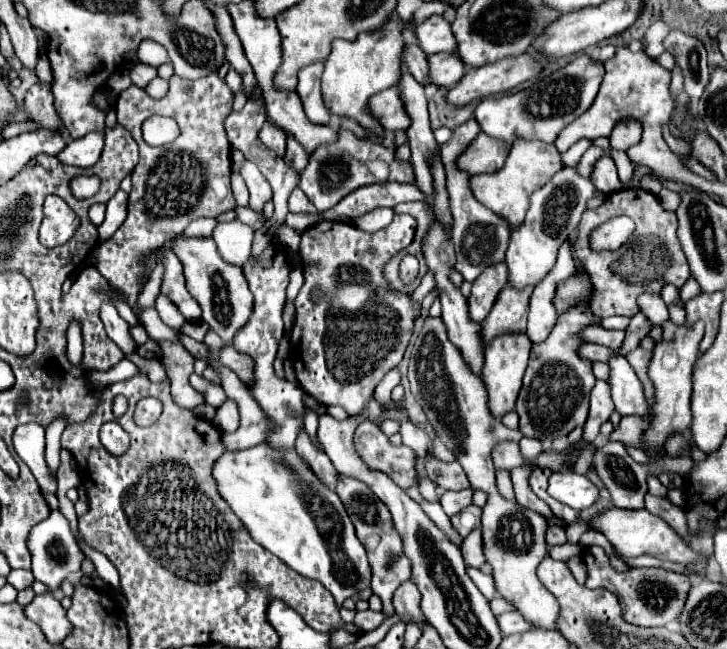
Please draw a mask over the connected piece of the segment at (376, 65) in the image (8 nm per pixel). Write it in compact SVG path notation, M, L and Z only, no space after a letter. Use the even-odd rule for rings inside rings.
M390 16L378 32L364 32L354 42L340 42L332 44L332 52L324 62L324 76L322 76L322 90L326 96L326 104L334 116L350 116L360 122L362 128L382 134L382 124L372 116L368 110L368 100L390 86L396 86L404 74L402 64L402 48L406 48L404 32L414 32L414 26L400 16Z

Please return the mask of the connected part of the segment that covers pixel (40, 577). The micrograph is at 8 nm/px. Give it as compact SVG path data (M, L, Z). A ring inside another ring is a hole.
M52 510L50 516L42 522L38 522L32 530L30 530L30 536L28 536L28 550L30 550L30 556L32 556L32 574L38 582L44 582L50 592L58 590L62 580L70 574L70 572L78 572L80 570L80 564L84 560L84 554L82 550L78 548L72 532L70 532L70 526L68 526L68 520L62 516L60 510Z

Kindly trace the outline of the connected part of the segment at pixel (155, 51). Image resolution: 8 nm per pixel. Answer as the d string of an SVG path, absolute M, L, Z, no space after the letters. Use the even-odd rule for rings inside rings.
M144 40L144 42L140 44L140 48L138 48L138 58L140 58L140 62L150 64L150 66L156 66L156 68L158 68L160 64L168 62L166 50L164 50L160 44L152 42L152 40Z

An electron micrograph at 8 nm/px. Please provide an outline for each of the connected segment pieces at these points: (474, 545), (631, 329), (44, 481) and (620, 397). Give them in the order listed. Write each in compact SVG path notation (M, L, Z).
M476 528L474 532L470 532L464 538L462 556L464 556L464 564L468 568L482 568L486 564L484 550L482 550L482 530L480 528Z
M642 312L636 314L636 316L630 320L630 326L628 326L628 330L626 330L626 340L624 340L624 346L622 346L620 354L626 356L630 350L634 350L634 348L640 344L640 340L642 340L644 336L648 336L648 332L650 332L650 322L646 320L646 316L642 316Z
M30 422L24 426L18 426L14 432L14 448L22 462L28 464L32 474L36 476L40 488L44 492L56 494L58 486L54 478L48 472L46 460L44 460L44 432L46 428L38 422Z
M616 356L610 362L610 390L616 410L622 416L646 416L648 414L648 402L644 398L642 382L638 380L634 368L628 364L624 356Z

